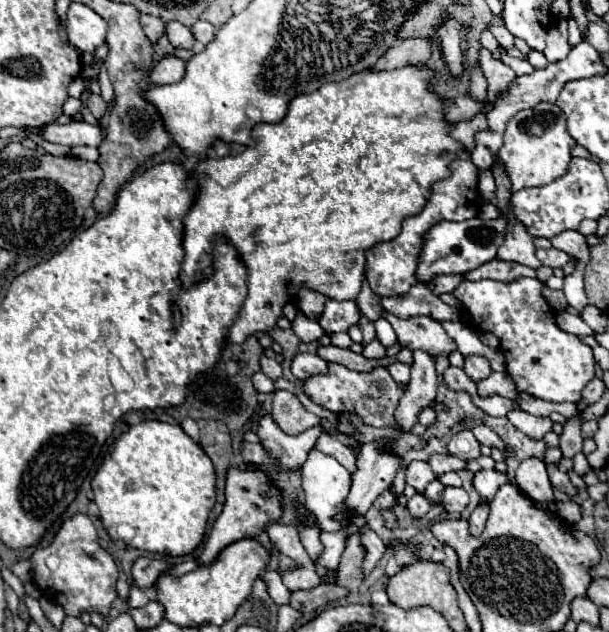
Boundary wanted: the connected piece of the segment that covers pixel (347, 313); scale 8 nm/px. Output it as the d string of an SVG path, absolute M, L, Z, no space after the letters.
M328 299L324 311L318 315L318 325L328 333L338 333L338 331L348 331L350 325L358 323L358 305L356 301L334 301Z

